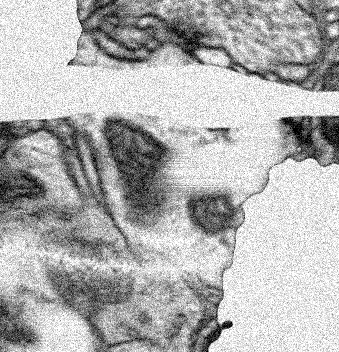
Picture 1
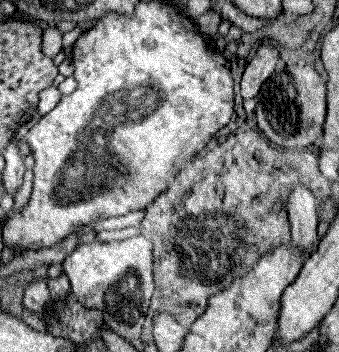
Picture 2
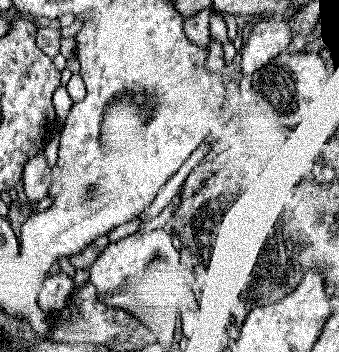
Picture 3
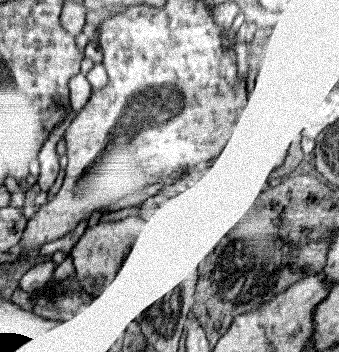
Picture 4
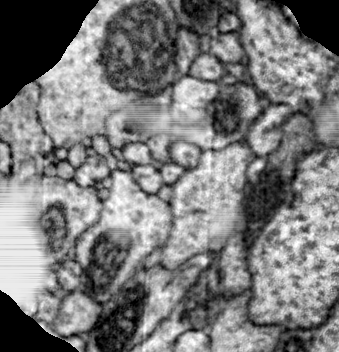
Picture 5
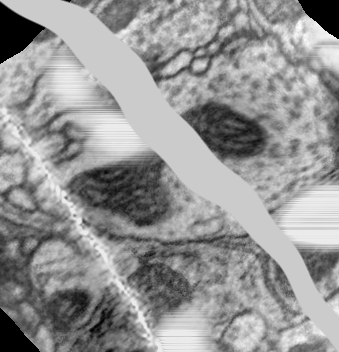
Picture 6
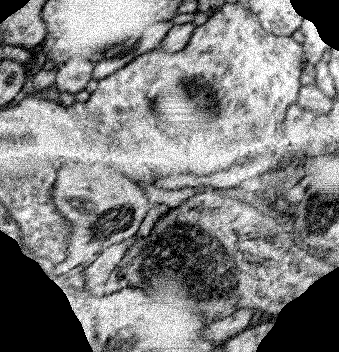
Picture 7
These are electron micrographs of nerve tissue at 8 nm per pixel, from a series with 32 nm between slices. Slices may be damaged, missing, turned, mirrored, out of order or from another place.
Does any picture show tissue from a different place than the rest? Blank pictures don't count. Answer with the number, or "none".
5

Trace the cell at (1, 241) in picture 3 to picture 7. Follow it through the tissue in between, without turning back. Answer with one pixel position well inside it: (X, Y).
(8, 84)

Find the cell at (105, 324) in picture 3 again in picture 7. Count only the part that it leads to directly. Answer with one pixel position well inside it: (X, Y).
(24, 191)

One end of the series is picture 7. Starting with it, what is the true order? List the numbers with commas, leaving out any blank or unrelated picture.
7, 3, 4, 2, 1, 6

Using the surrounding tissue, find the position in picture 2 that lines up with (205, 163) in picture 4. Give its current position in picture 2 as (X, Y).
(190, 158)

